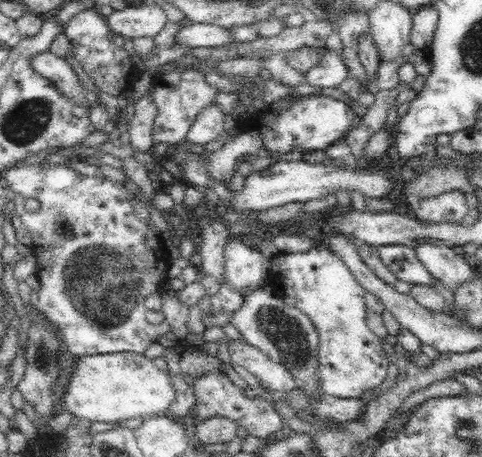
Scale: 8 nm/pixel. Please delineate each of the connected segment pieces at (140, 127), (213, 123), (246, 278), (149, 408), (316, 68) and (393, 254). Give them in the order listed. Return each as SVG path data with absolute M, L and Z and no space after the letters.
M141 95L140 101L136 104L134 118L129 122L126 128L126 134L129 138L130 149L132 152L144 152L150 150L155 143L152 140L152 121L156 116L156 107L152 105L149 96Z
M208 104L189 126L186 140L192 144L206 144L218 138L226 128L226 118L228 115L221 111L221 106Z
M230 238L223 248L224 274L219 283L240 293L254 291L267 279L271 262L272 258L266 257L255 246L246 246Z
M114 352L84 356L76 361L66 396L62 398L62 410L68 409L90 423L165 415L176 402L177 391L171 376L158 368L152 358L132 352Z
M322 49L320 62L302 73L302 82L314 88L338 88L347 78L347 68L338 52Z
M388 244L388 246L377 247L378 254L398 280L403 280L410 285L423 284L433 287L439 281L415 257L410 246Z

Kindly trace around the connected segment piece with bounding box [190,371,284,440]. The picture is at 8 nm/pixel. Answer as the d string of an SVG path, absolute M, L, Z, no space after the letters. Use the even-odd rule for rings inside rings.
M218 372L194 382L194 393L196 394L195 404L190 410L190 414L197 414L197 419L220 415L235 420L244 426L251 436L258 436L264 440L271 440L276 432L282 431L284 423L282 418L266 403L266 396L254 399L246 398L242 395L242 390L234 386L232 382L222 372Z

